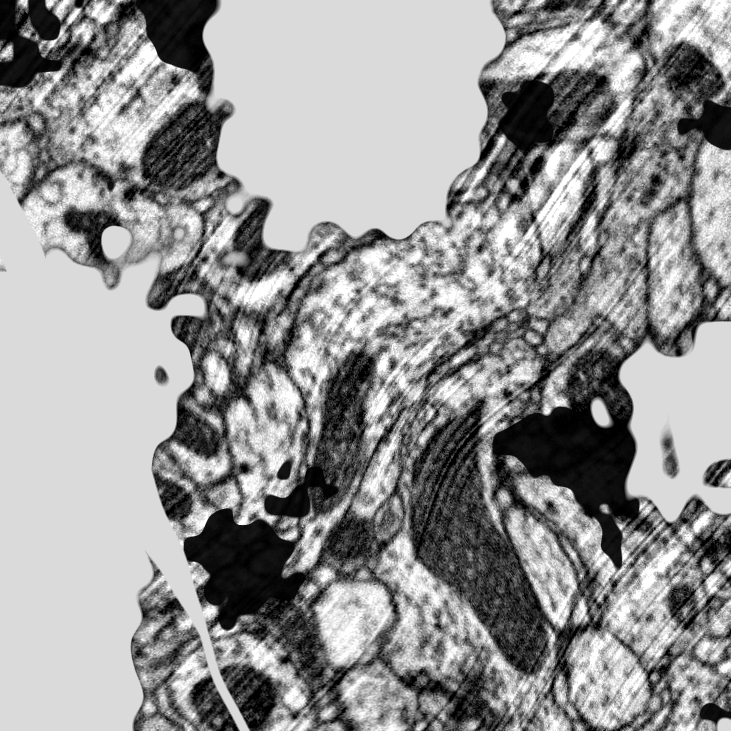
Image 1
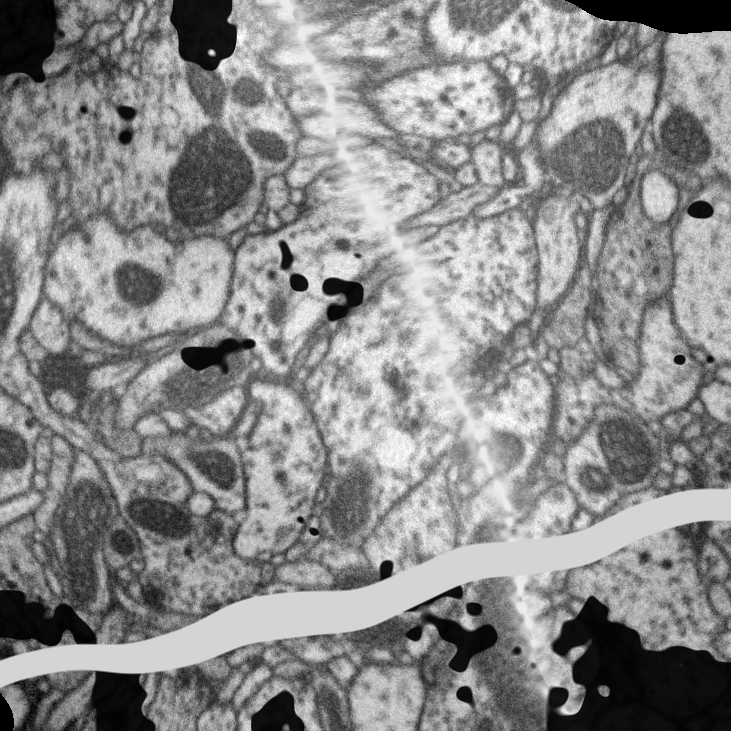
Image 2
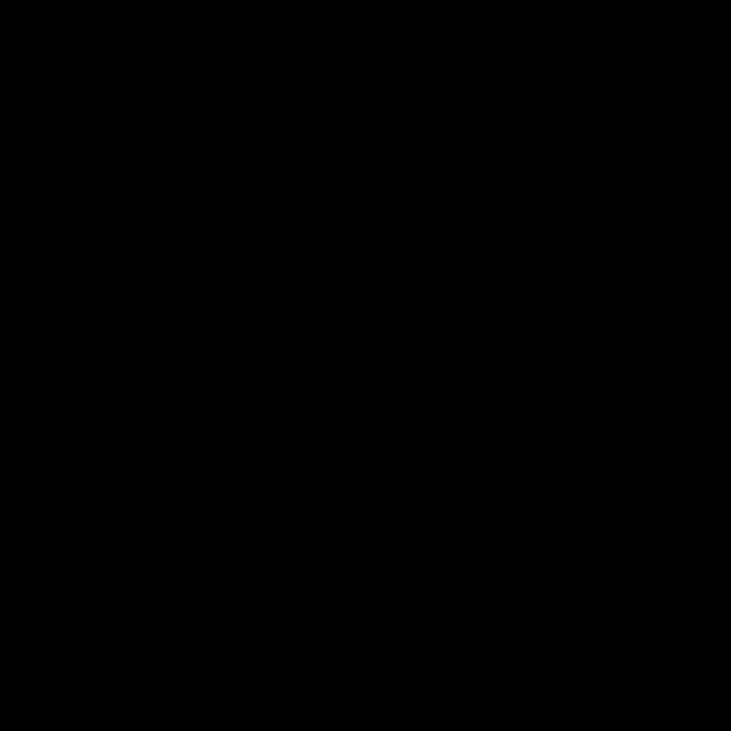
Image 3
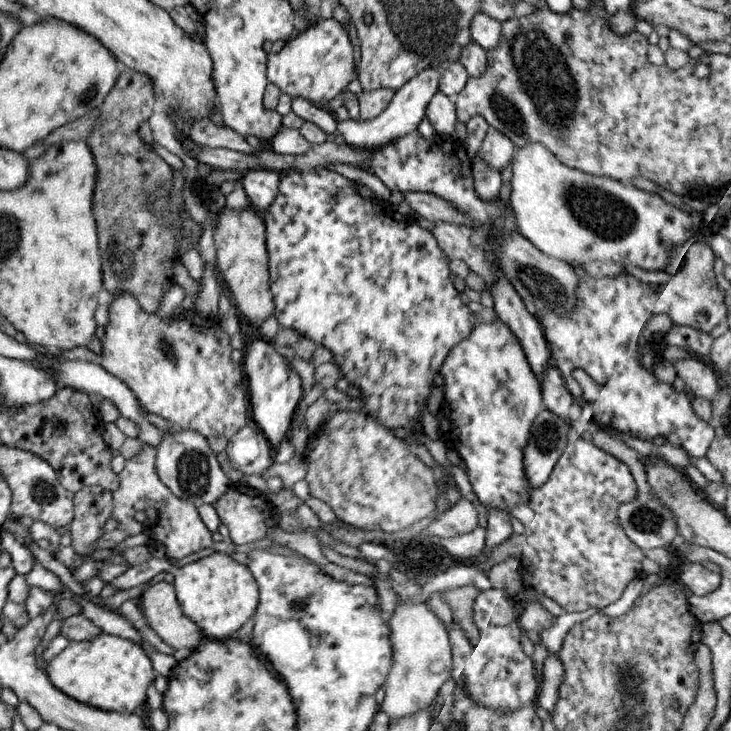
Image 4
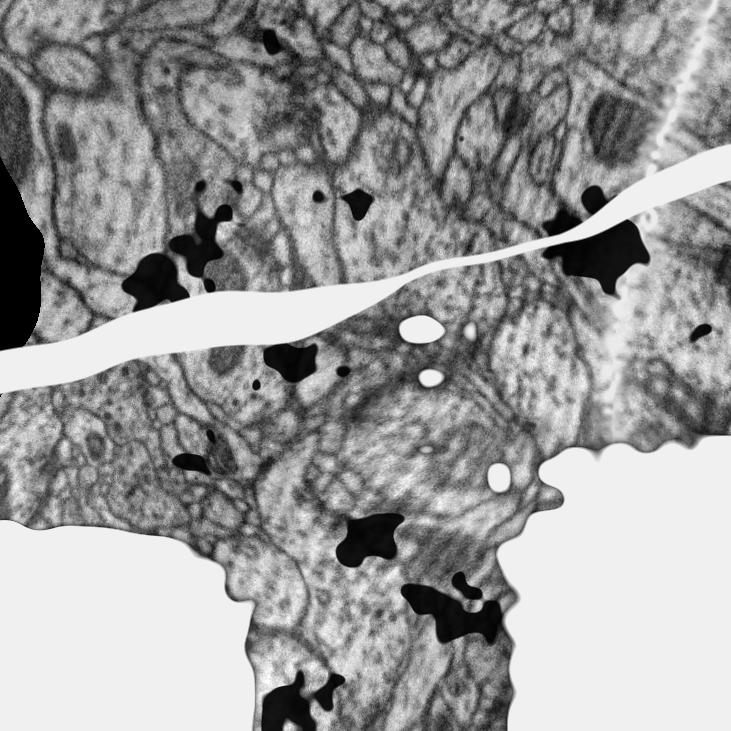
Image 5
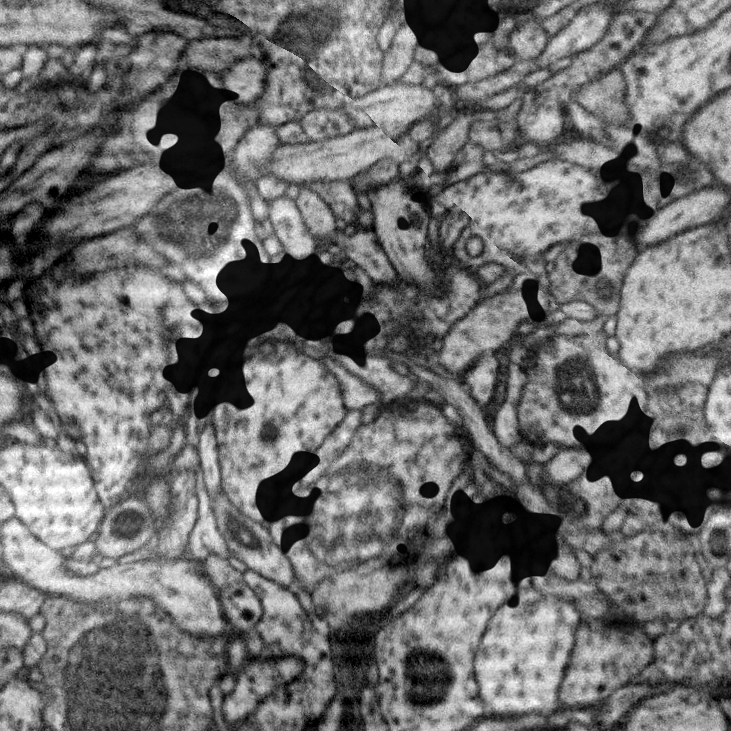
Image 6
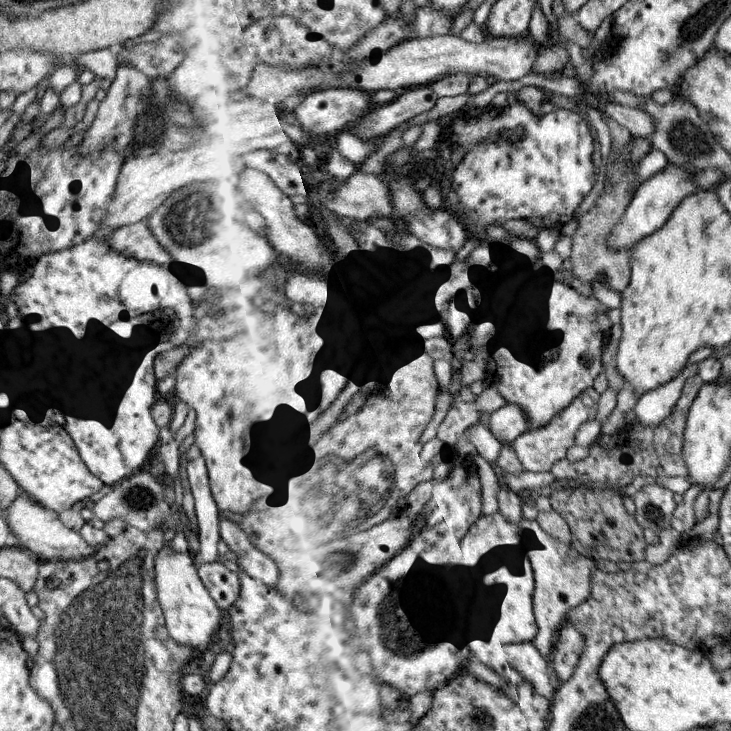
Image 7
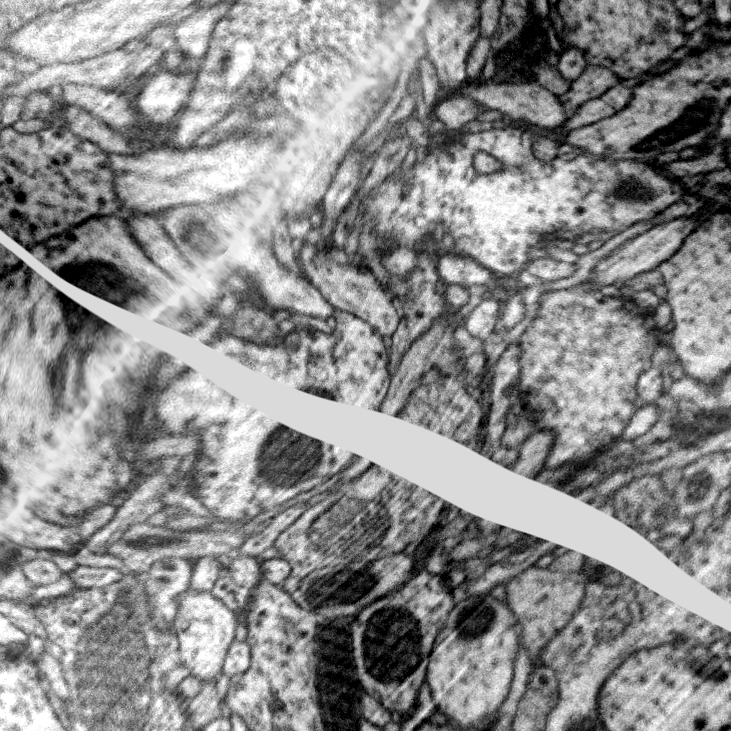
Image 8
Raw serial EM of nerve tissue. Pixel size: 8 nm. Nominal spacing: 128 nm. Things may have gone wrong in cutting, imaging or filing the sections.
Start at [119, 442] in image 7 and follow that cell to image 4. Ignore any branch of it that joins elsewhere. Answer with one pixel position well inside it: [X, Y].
[617, 337]

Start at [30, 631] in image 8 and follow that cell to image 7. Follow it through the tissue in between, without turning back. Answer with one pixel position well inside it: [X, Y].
[7, 562]

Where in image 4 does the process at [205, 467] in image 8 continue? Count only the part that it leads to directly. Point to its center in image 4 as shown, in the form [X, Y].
[491, 394]

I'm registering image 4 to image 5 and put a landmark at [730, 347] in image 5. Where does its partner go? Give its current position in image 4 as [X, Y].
[675, 412]

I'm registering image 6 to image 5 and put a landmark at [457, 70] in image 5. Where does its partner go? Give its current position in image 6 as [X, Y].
[385, 169]

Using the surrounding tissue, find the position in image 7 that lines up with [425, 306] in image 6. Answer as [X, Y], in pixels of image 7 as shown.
[408, 237]

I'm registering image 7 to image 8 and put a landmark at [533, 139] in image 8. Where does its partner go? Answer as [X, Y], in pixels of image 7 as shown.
[531, 97]

